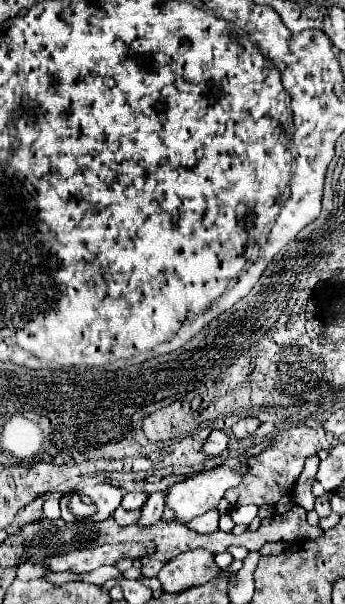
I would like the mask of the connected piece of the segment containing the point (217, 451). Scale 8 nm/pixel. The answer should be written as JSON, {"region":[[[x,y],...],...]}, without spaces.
{"region":[[[212,430],[212,434],[204,444],[204,452],[210,456],[220,456],[228,448],[228,440],[230,436],[224,430]]]}

